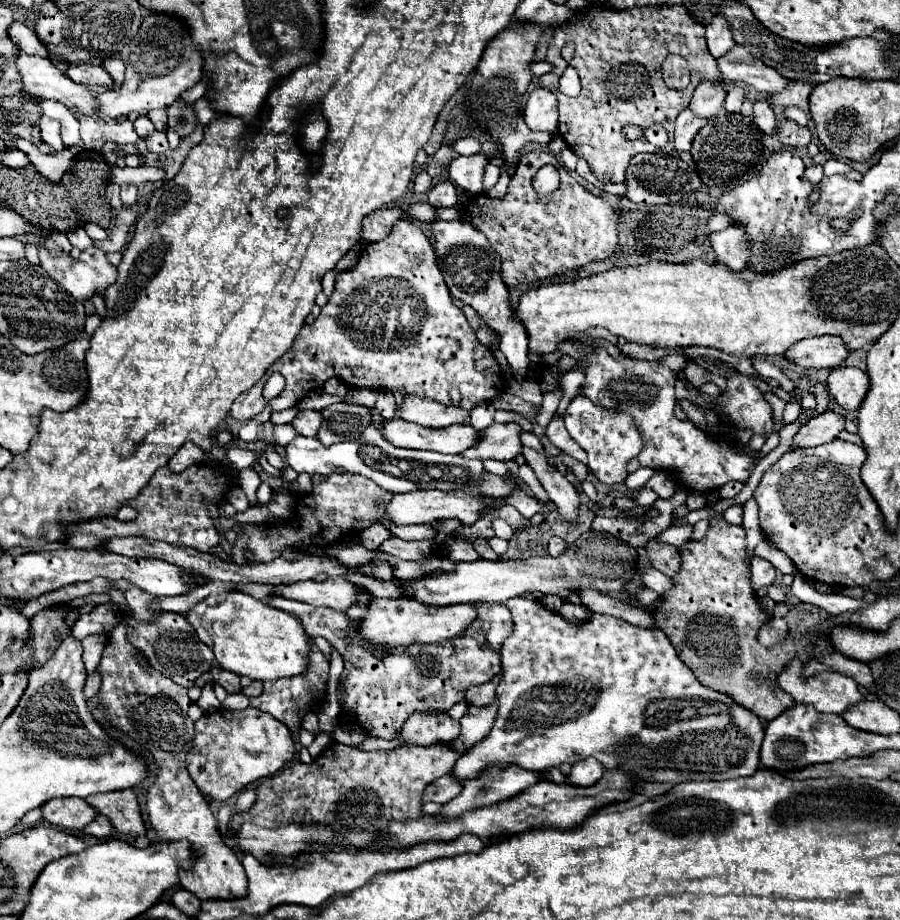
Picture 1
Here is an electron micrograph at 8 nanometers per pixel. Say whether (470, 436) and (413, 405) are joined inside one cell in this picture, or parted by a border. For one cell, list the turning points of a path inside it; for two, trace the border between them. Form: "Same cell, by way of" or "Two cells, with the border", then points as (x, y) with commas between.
Two cells, with the border (396, 417), (405, 422), (420, 424), (429, 428), (442, 428), (451, 426), (451, 424), (469, 423)

